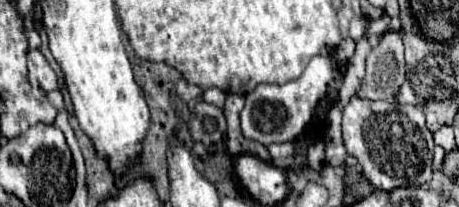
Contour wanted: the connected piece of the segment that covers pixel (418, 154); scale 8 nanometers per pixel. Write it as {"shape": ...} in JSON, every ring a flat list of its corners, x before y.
{"shape":[[357,95,351,97,351,101,343,109,343,139,349,155,357,157,363,175,369,179,369,183,375,189,383,191,393,191,397,187,405,185,423,185,431,181,433,173,433,133,425,127,425,115,419,107,413,105,401,105,401,103,389,103,389,101,369,101,361,99]]}

